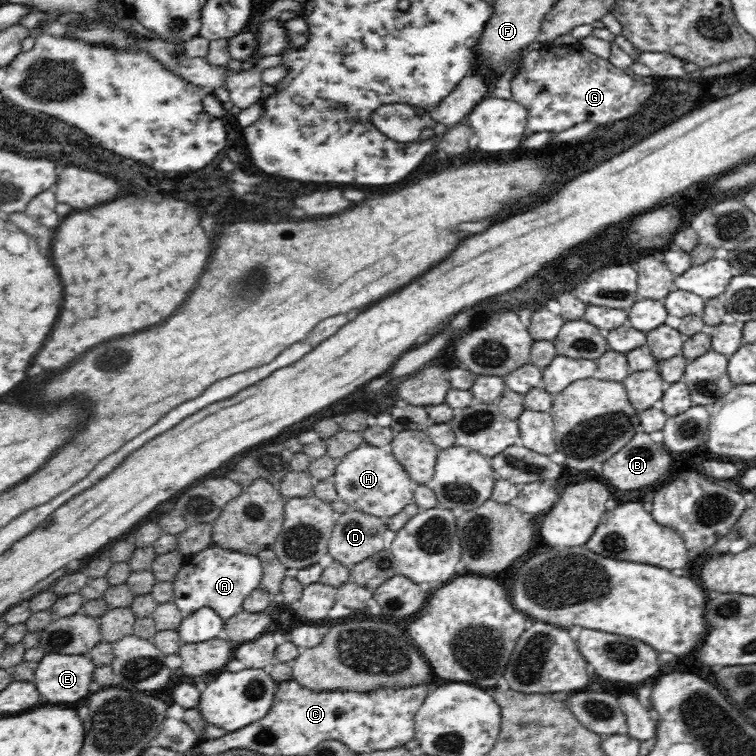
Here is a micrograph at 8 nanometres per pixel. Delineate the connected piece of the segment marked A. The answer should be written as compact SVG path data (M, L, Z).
M209 545L207 550L187 556L186 563L173 580L173 603L183 617L203 606L209 606L220 618L227 619L243 610L244 599L261 584L262 577L263 563L256 555Z

